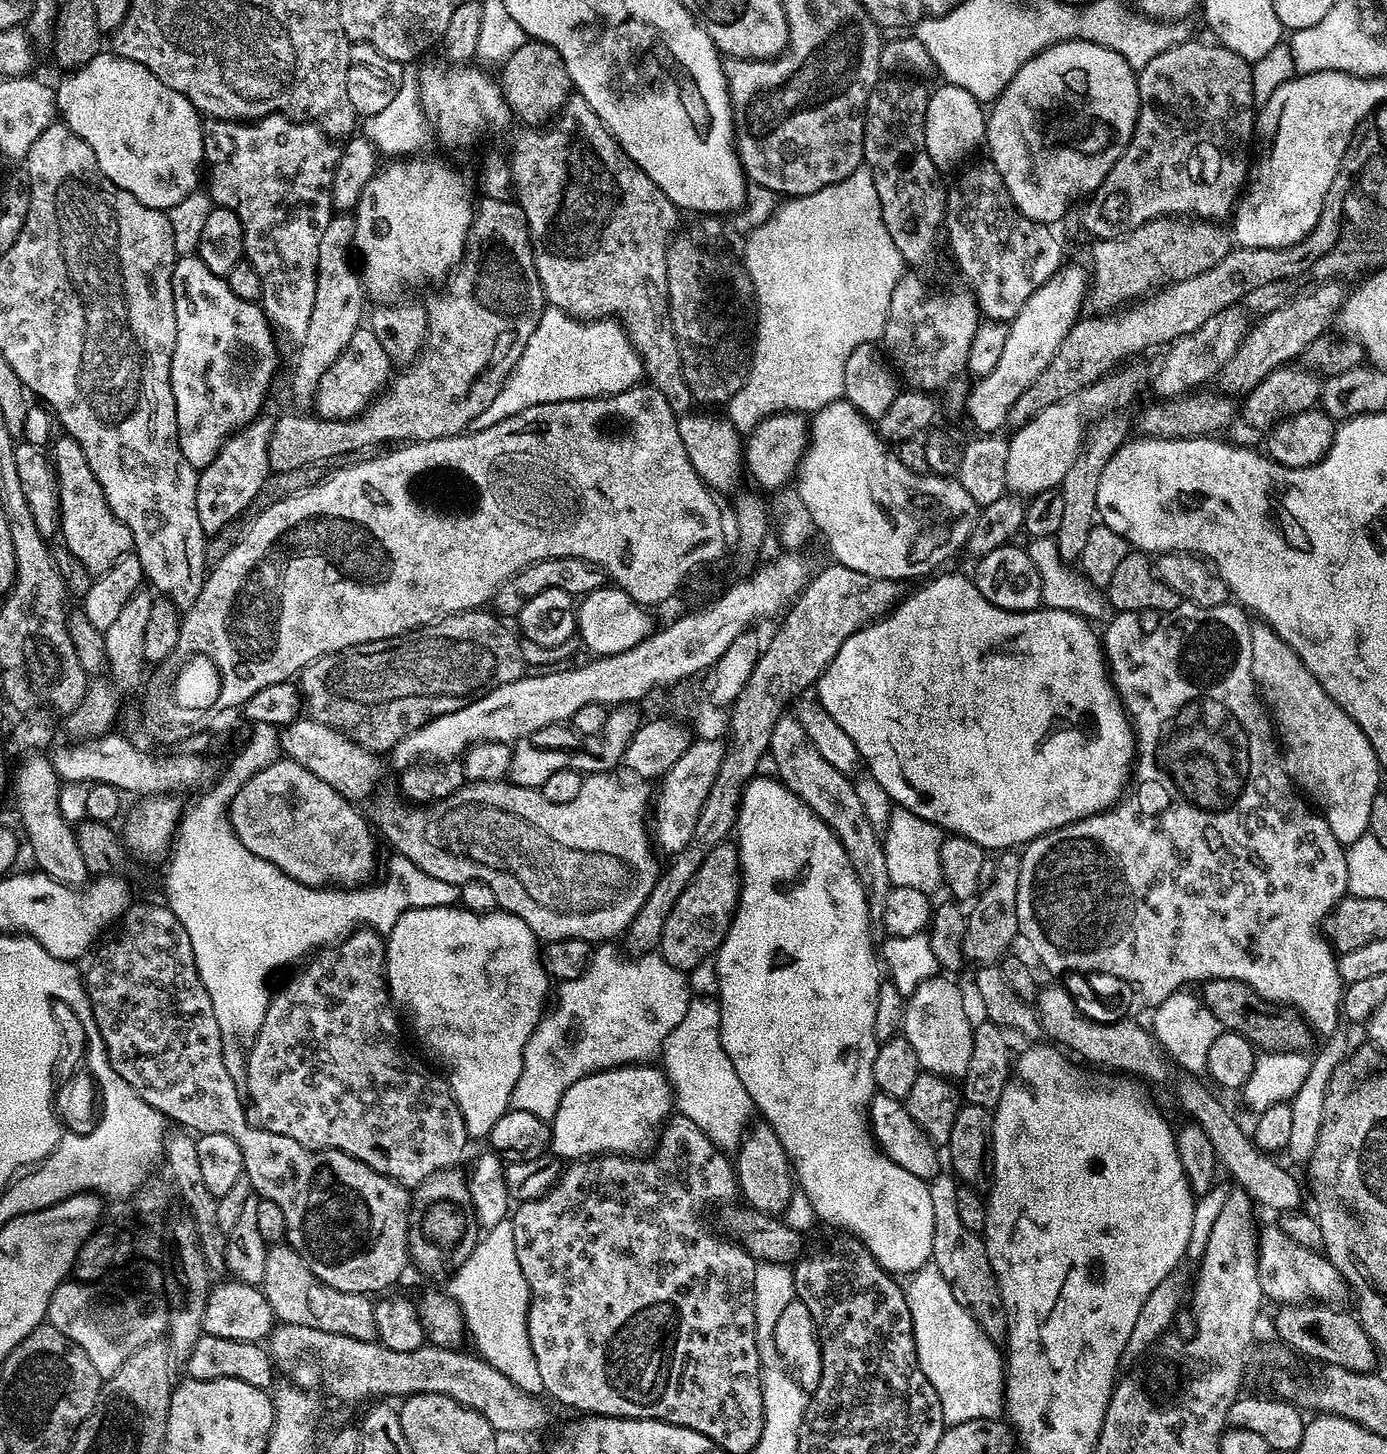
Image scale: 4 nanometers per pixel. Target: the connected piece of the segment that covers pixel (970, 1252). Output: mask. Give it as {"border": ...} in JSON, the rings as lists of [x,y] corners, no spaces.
{"border":[[[941,1172],[929,1181],[930,1202],[933,1203],[934,1246],[932,1262],[940,1269],[947,1280],[951,1293],[959,1304],[967,1308],[979,1323],[980,1329],[997,1344],[1003,1343],[1008,1335],[1008,1315],[1001,1298],[993,1267],[990,1266],[989,1252],[985,1248],[983,1237],[968,1230],[959,1220],[957,1190],[959,1183],[948,1172]]]}

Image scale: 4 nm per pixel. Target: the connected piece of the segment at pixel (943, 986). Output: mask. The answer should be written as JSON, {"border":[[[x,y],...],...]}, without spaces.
{"border":[[[937,974],[918,986],[912,996],[907,997],[902,1034],[910,1042],[910,1046],[914,1046],[914,1054],[918,1054],[918,1062],[923,1071],[933,1072],[935,1076],[963,1078],[966,1066],[970,1066],[974,1024],[973,1021],[968,1021],[964,996],[952,980],[955,979]]]}

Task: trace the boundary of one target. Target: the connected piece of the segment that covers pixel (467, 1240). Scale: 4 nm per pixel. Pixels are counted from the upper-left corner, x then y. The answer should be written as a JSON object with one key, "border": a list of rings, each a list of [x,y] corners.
{"border":[[[456,1168],[436,1172],[426,1178],[411,1193],[412,1209],[408,1215],[408,1255],[413,1265],[417,1264],[428,1276],[451,1277],[457,1268],[470,1258],[478,1239],[476,1215],[464,1212],[456,1205],[456,1196],[467,1197],[467,1175]]]}

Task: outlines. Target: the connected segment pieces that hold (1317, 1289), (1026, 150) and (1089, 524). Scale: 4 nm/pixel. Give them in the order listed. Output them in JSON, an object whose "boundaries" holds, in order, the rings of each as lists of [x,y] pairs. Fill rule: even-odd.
{"boundaries":[[[[1278,1226],[1261,1227],[1256,1245],[1256,1261],[1265,1297],[1269,1301],[1277,1300],[1277,1305],[1280,1306],[1305,1302],[1339,1305],[1339,1300],[1344,1295],[1349,1295],[1350,1289],[1344,1283],[1344,1275],[1334,1267],[1331,1259],[1327,1255],[1320,1255],[1324,1254],[1306,1246],[1298,1246],[1298,1242],[1294,1242],[1294,1238],[1289,1238],[1287,1234],[1282,1234]]],[[[1067,40],[1061,44],[1050,46],[1042,54],[1030,58],[1030,62],[1026,62],[1026,66],[1022,66],[1022,70],[1018,70],[1018,74],[1014,74],[1012,81],[1005,86],[1003,94],[991,105],[992,113],[991,110],[987,113],[986,147],[988,146],[989,153],[987,152],[987,155],[990,157],[992,165],[996,167],[998,174],[1002,174],[1002,178],[1006,182],[1006,190],[1010,194],[1014,206],[1022,215],[1039,224],[1055,225],[1055,220],[1060,220],[1067,214],[1072,200],[1078,199],[1079,196],[1087,197],[1100,187],[1100,183],[1104,181],[1106,174],[1110,174],[1114,162],[1118,162],[1118,158],[1126,150],[1126,146],[1134,134],[1134,126],[1140,109],[1136,77],[1137,73],[1126,62],[1126,58],[1122,58],[1122,54],[1118,54],[1114,50],[1106,50],[1106,46],[1098,46],[1085,40]]],[[[1104,420],[1096,429],[1087,433],[1078,458],[1074,458],[1074,466],[1066,470],[1066,478],[1060,483],[1063,499],[1062,523],[1058,526],[1058,534],[1054,538],[1058,550],[1069,562],[1079,561],[1082,549],[1086,547],[1086,537],[1098,523],[1098,482],[1102,482],[1102,470],[1106,470],[1106,462],[1110,462],[1120,445],[1129,439],[1128,424],[1124,420]]]]}

